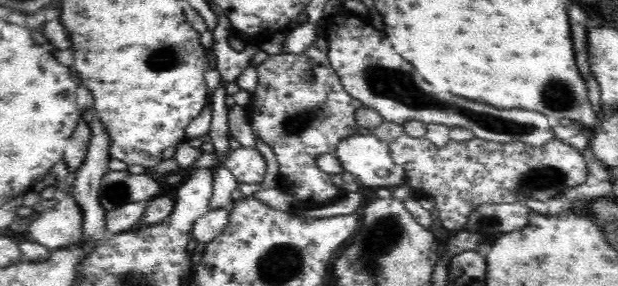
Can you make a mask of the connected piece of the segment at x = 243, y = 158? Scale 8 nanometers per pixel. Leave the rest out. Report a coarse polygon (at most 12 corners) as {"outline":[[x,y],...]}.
{"outline":[[257,147],[231,150],[225,166],[241,184],[260,184],[267,162]]}

